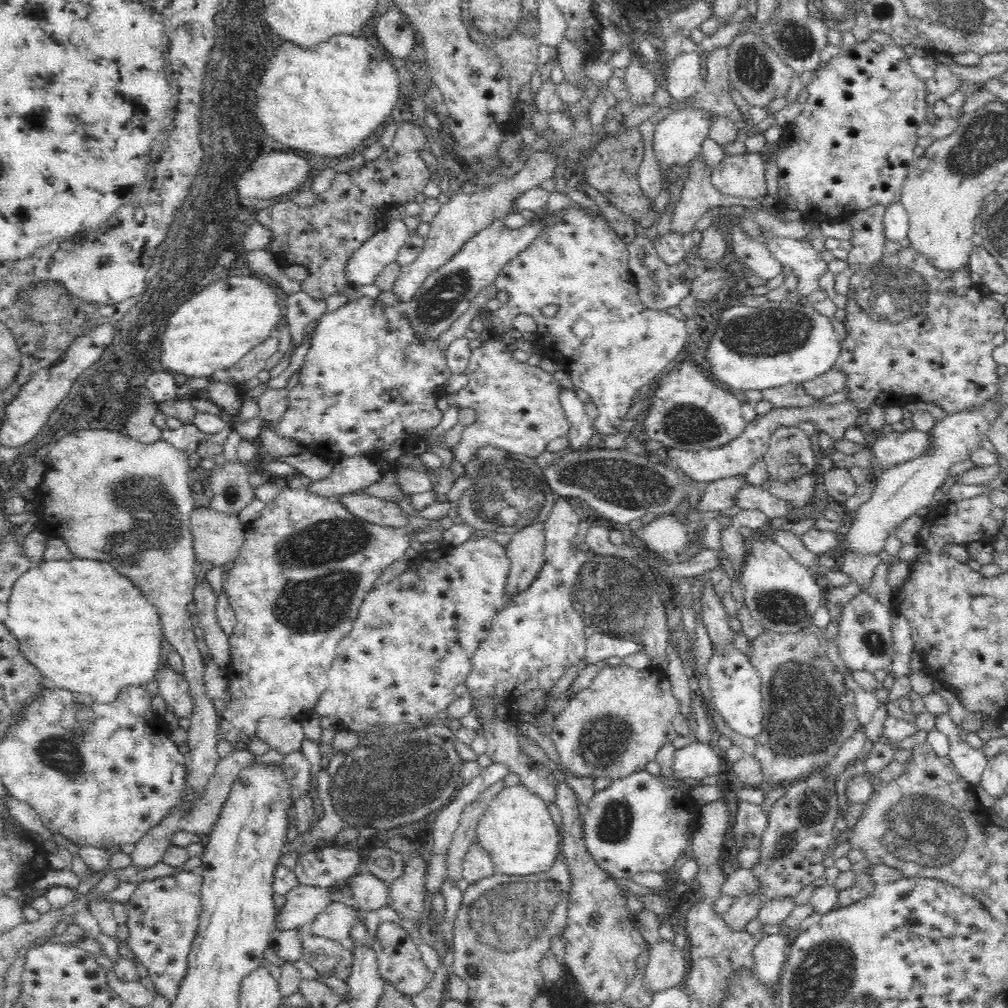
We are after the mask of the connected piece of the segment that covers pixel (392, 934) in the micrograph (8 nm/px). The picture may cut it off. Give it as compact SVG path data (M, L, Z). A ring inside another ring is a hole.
M392 921L383 922L378 925L376 937L372 941L372 948L377 954L377 969L382 979L390 981L398 992L410 997L428 988L434 975L424 966L424 959L419 951L417 940L410 937L405 929Z

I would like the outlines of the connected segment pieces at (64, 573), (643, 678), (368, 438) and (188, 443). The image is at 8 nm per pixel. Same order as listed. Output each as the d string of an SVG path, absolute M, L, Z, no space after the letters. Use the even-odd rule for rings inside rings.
M70 559L70 560L47 560L42 561L39 565L32 565L12 586L12 594L8 602L8 616L3 621L4 627L14 635L17 642L20 644L20 653L28 658L28 662L40 671L43 678L52 685L56 690L80 692L80 694L90 694L94 696L96 702L109 703L116 700L121 690L129 686L144 687L150 680L154 680L161 661L161 642L164 638L162 631L162 623L160 617L156 613L156 606L152 605L144 594L132 582L128 582L126 578L118 576L110 564L106 564L100 560L90 559ZM130 590L130 598L118 598L124 592Z
M627 664L606 666L592 679L588 688L577 692L568 700L560 715L552 724L550 734L556 746L559 760L575 776L590 776L593 779L606 776L623 779L633 772L645 770L646 764L655 760L656 753L665 744L671 744L678 736L692 736L693 723L681 712L673 695L668 676L662 668L651 666L646 670L634 671Z
M364 296L351 303L341 305L332 312L324 313L313 326L315 331L311 338L310 348L306 353L304 364L299 372L300 382L289 390L289 406L288 410L284 412L284 416L280 420L268 422L270 429L276 429L278 435L294 439L296 443L304 444L304 450L318 453L320 456L326 456L326 458L330 458L336 464L342 457L357 454L366 455L366 457L374 458L375 461L378 461L380 453L382 451L386 452L396 440L404 442L409 438L414 438L414 436L423 436L421 434L422 431L434 430L440 424L443 419L443 412L437 406L438 396L440 396L438 392L452 375L446 362L446 352L440 350L436 338L430 338L425 334L416 334L408 322L404 310L400 311L395 306L383 304L382 300L374 300Z
M181 423L181 425L175 429L169 429L167 427L166 429L161 430L161 438L172 444L174 448L183 450L186 454L191 455L194 454L194 452L197 452L198 445L202 441L212 441L212 443L220 443L220 445L223 446L224 441L228 438L230 432L230 425L216 434L209 435L202 432L194 423Z

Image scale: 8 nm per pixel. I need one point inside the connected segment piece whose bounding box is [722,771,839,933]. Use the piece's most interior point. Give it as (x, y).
(799, 829)

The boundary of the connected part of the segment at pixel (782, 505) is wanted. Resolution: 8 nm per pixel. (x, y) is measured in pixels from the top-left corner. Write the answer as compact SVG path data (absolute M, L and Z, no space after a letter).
M748 482L739 488L735 498L735 507L761 510L770 519L785 517L794 509L785 500L774 496L768 488Z

